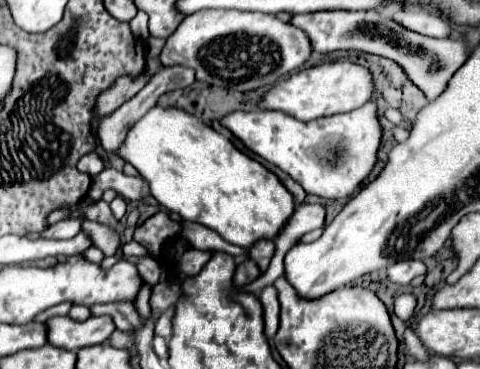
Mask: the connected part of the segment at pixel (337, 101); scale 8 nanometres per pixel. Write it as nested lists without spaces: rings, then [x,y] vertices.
[[[334,61],[334,63],[324,63],[324,65],[316,65],[316,67],[292,73],[288,79],[274,85],[264,95],[264,99],[260,101],[260,107],[284,111],[300,121],[312,121],[312,119],[358,109],[372,99],[372,93],[374,93],[372,71],[352,61]]]

